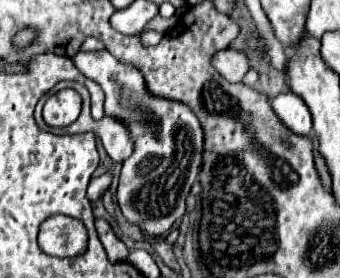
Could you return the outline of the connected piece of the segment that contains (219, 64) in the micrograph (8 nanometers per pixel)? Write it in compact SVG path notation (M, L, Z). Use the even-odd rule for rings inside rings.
M225 48L225 50L217 52L213 56L211 64L229 82L241 82L243 76L247 74L247 70L249 70L249 58L247 58L247 54L239 52L239 50L231 50L231 48Z

